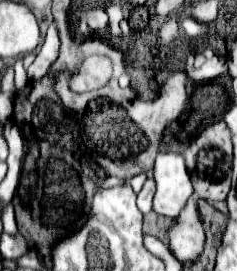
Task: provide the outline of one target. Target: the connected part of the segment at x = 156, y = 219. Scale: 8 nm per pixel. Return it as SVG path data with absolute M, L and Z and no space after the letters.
M154 211L146 214L143 219L143 233L158 237L166 246L168 246L168 232L174 225L174 219L158 215Z

